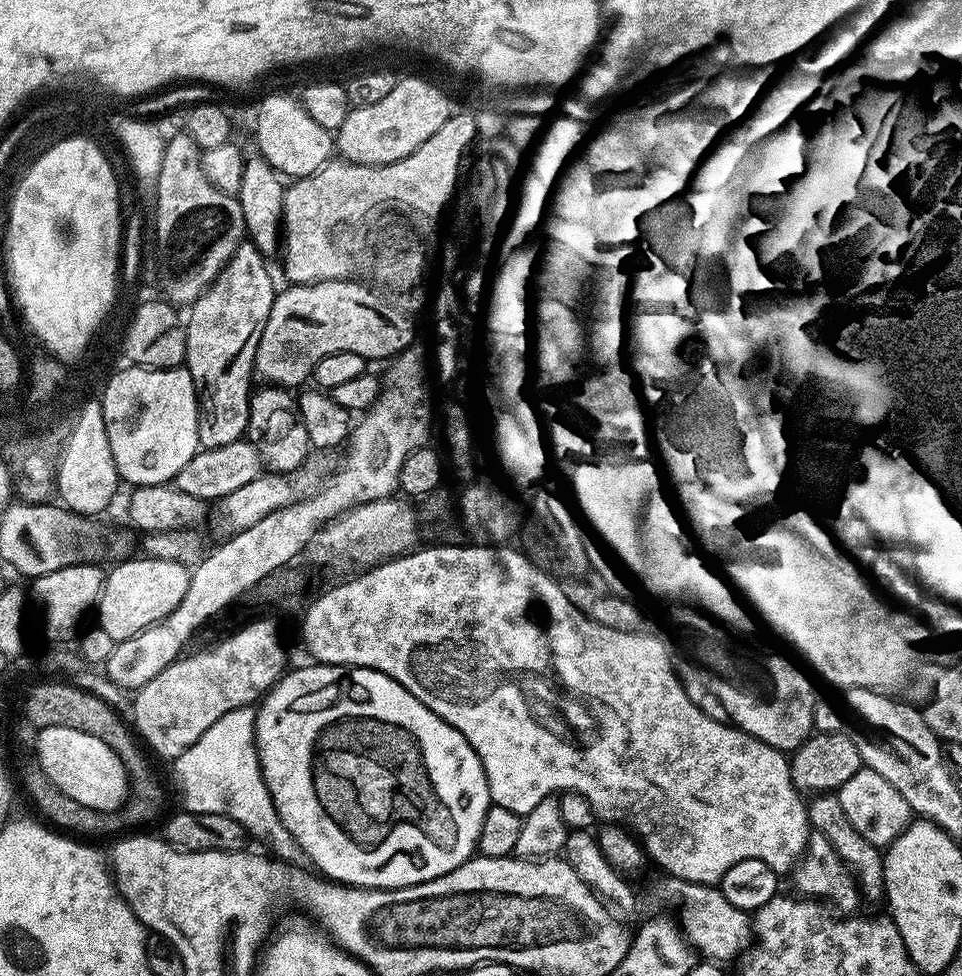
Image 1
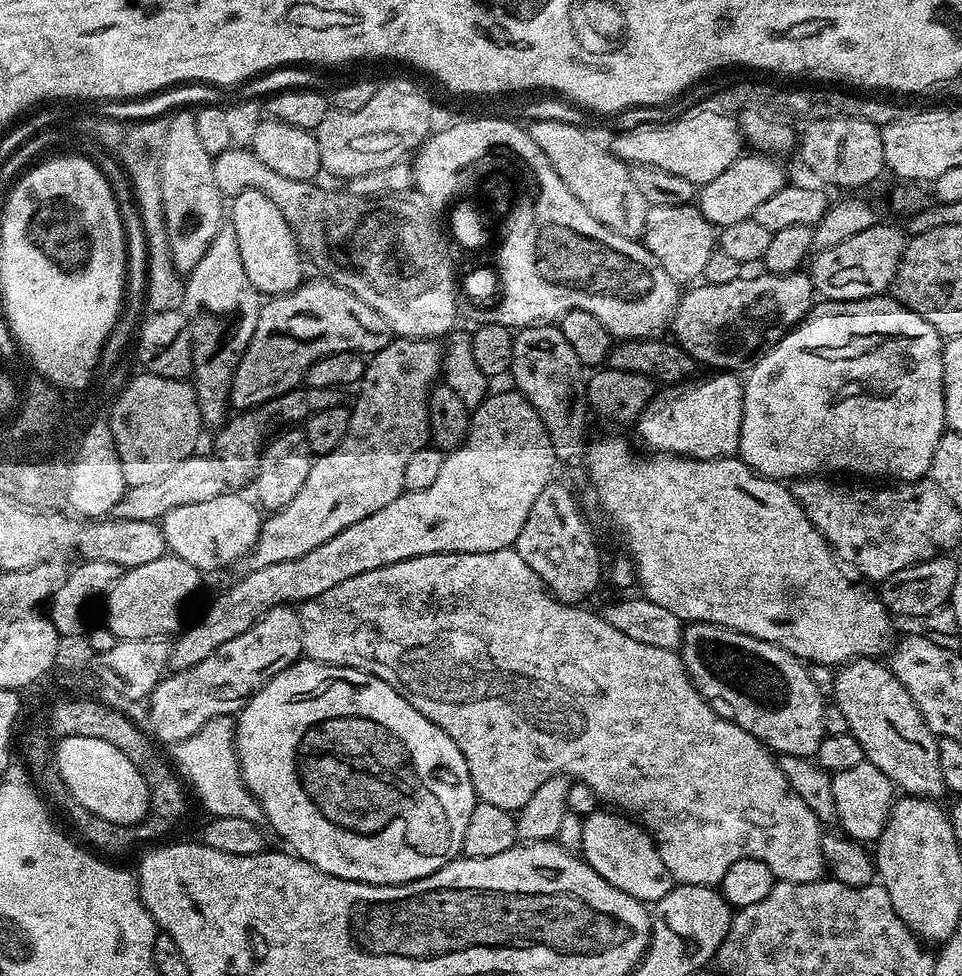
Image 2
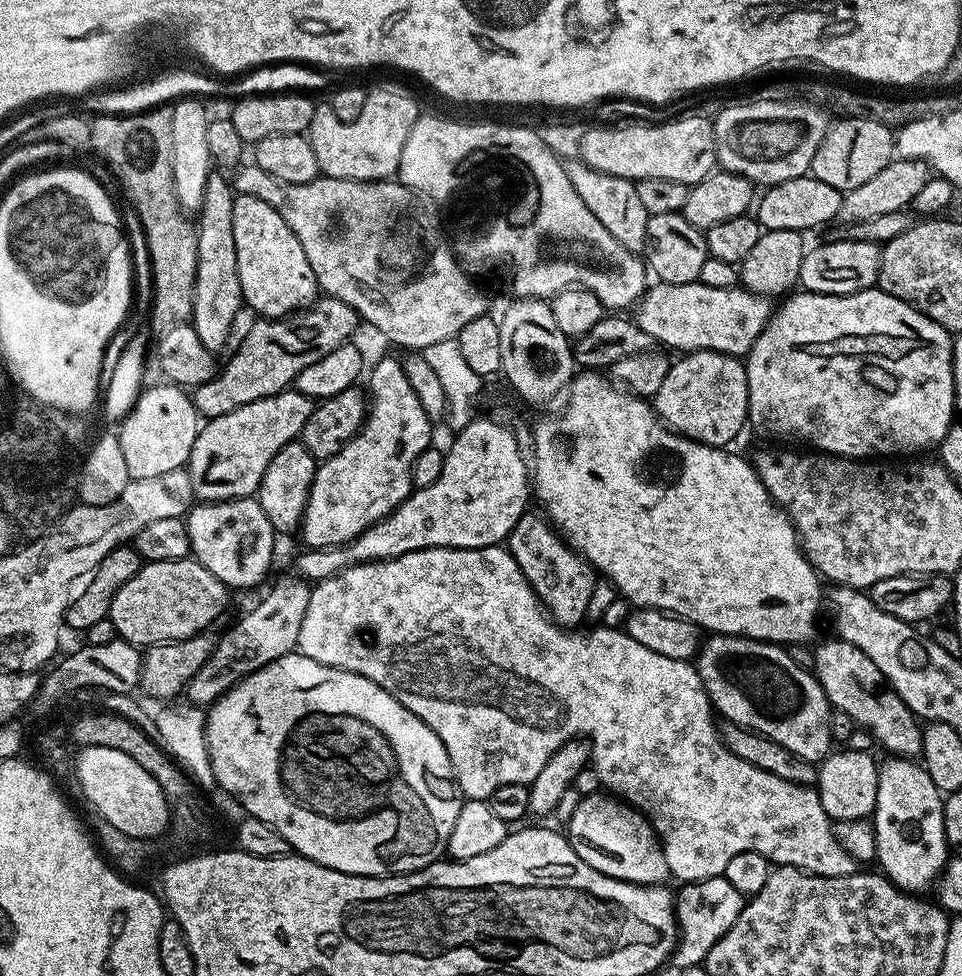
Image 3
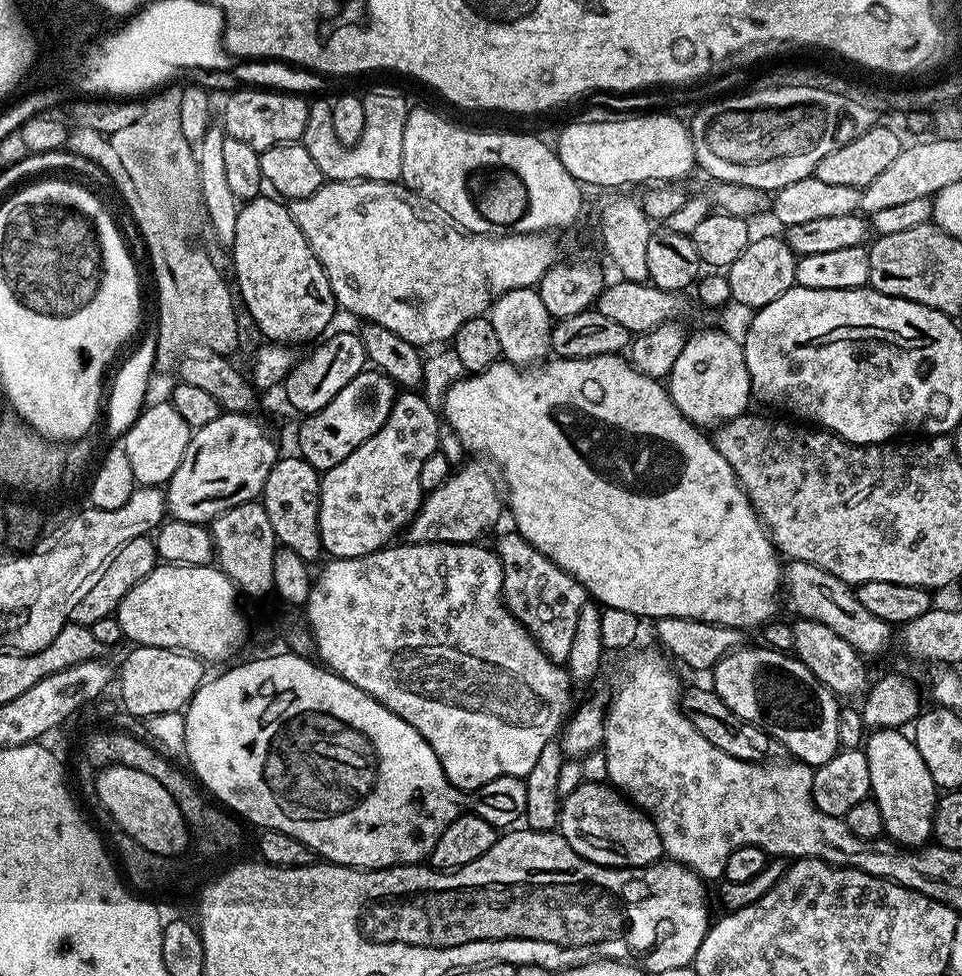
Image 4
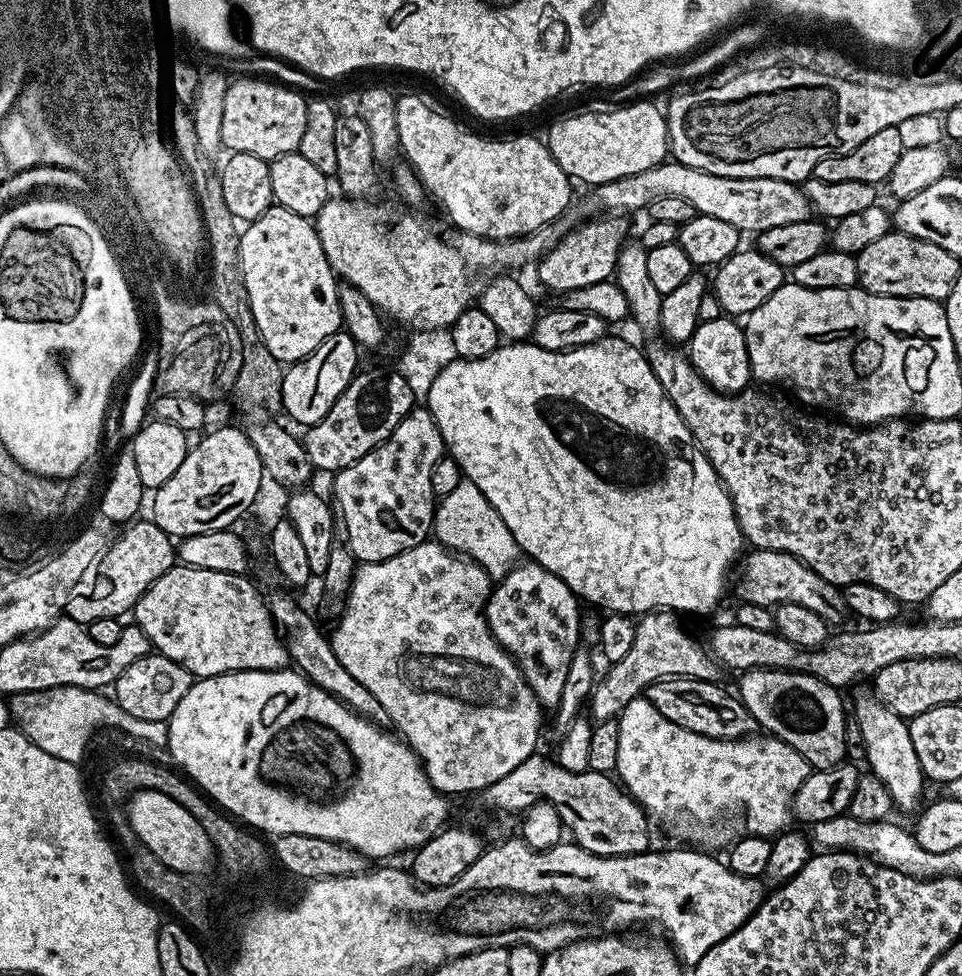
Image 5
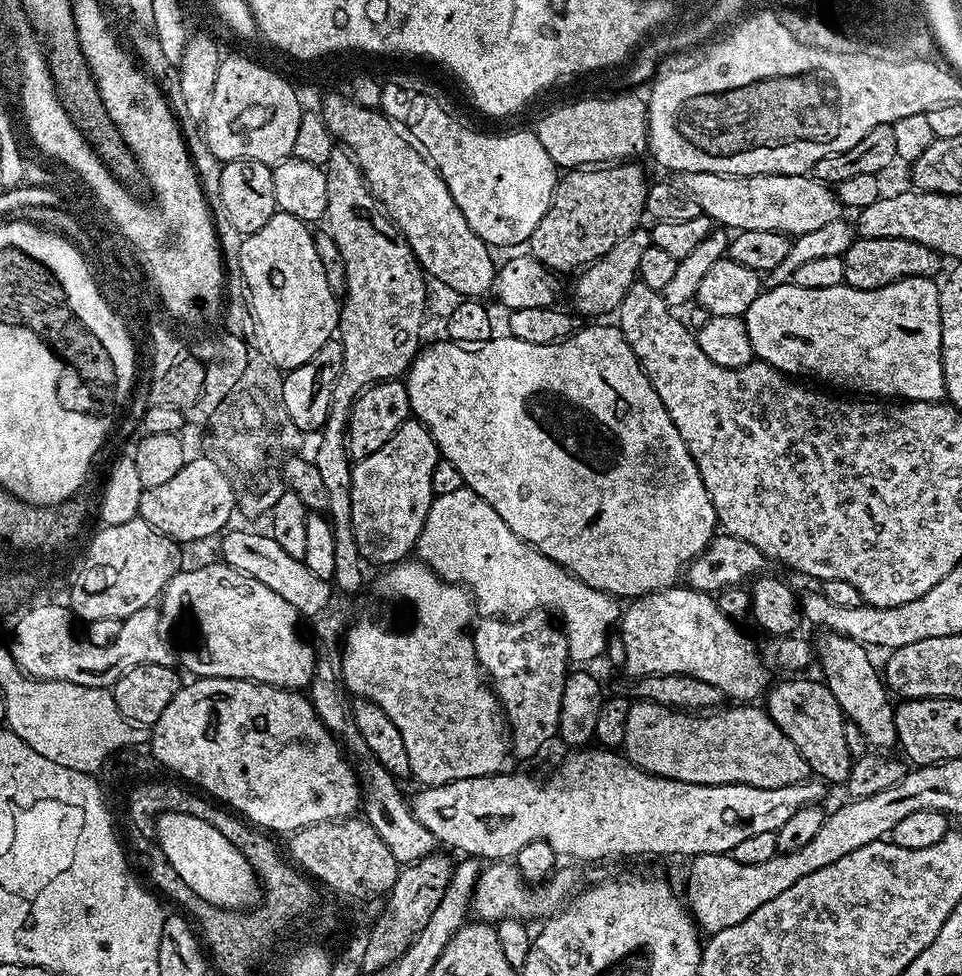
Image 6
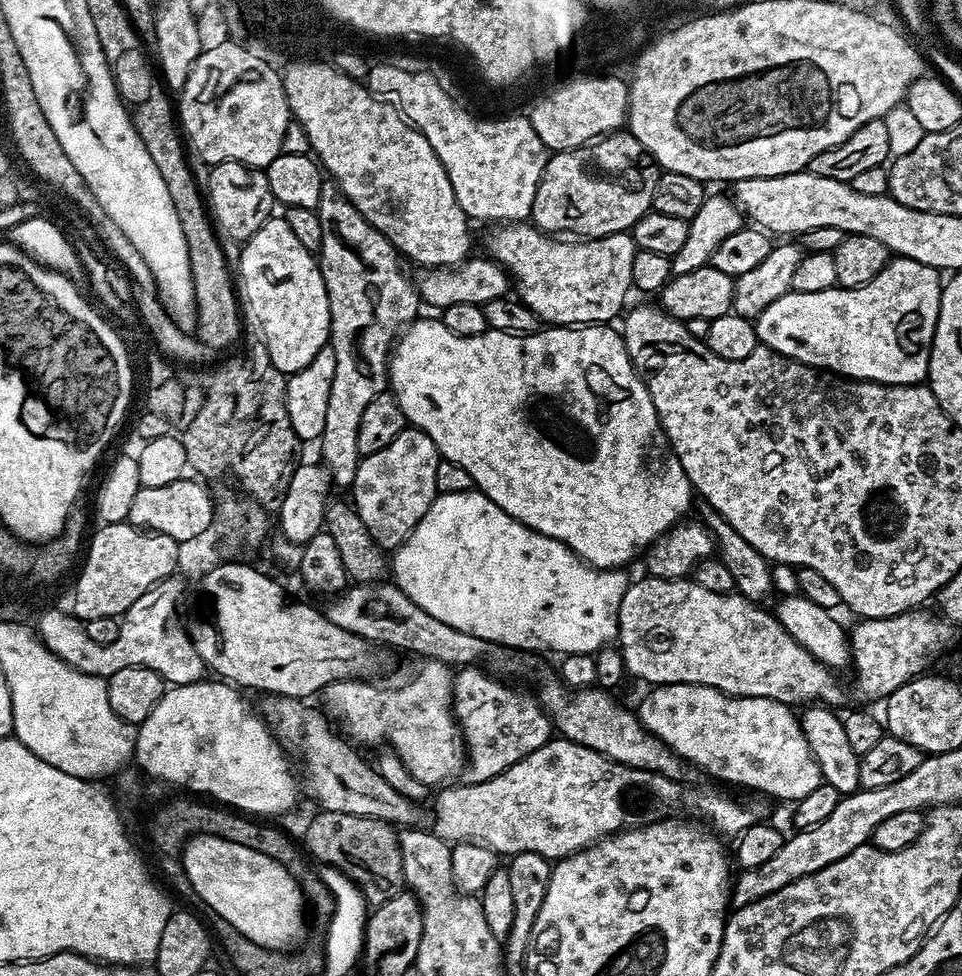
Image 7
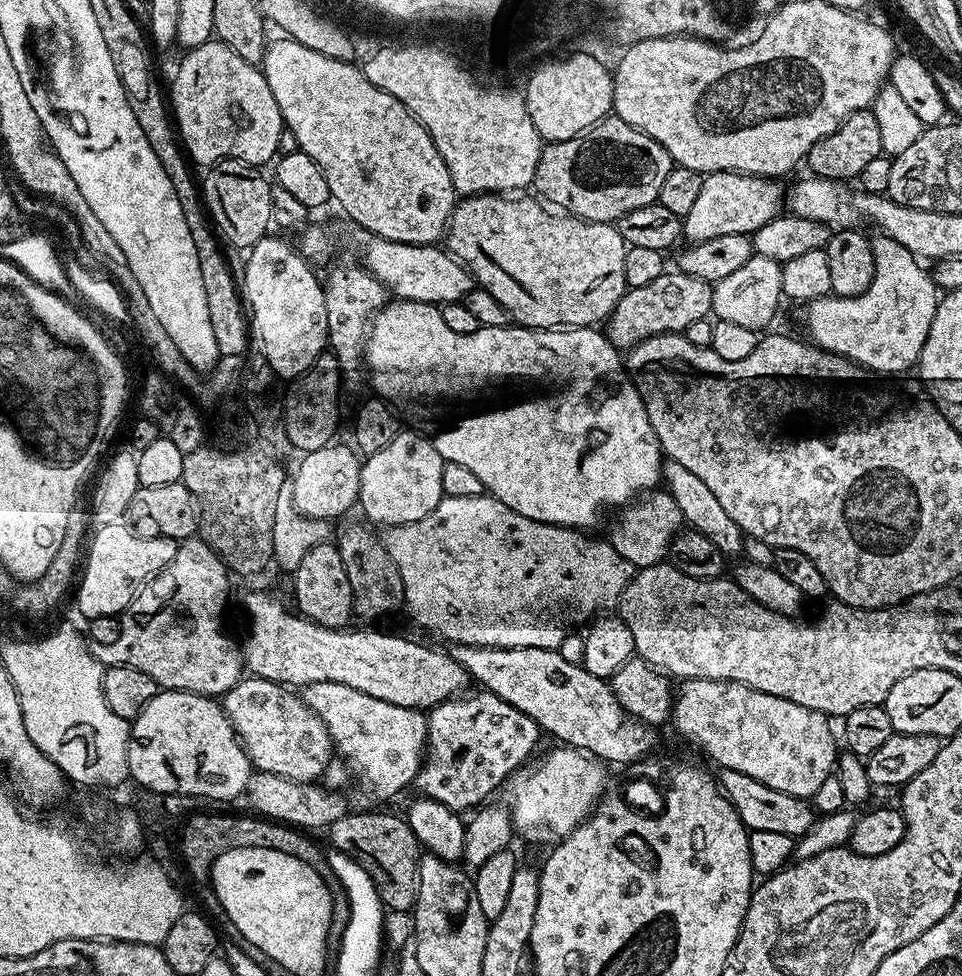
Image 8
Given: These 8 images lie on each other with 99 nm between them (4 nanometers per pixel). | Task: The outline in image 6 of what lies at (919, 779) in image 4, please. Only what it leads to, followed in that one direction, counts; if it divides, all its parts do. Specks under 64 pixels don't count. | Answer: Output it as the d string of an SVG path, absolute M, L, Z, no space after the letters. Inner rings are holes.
M829 632L825 640L815 641L814 652L824 671L823 683L827 684L830 694L844 711L845 717L862 730L869 745L876 750L888 750L896 744L896 709L890 699L890 693L882 679L879 667L872 665L869 649L845 636Z

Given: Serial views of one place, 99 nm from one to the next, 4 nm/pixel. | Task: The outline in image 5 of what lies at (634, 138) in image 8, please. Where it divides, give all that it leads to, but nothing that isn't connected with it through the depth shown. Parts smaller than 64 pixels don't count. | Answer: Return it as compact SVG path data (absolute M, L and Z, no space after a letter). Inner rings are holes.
M604 214L599 218L585 219L583 222L577 223L575 227L569 228L565 236L553 248L549 248L535 265L541 282L550 291L563 294L570 290L582 290L582 286L594 286L594 282L612 280L616 271L616 258L625 243L624 235L628 232L628 224L624 220L627 219L620 214Z

